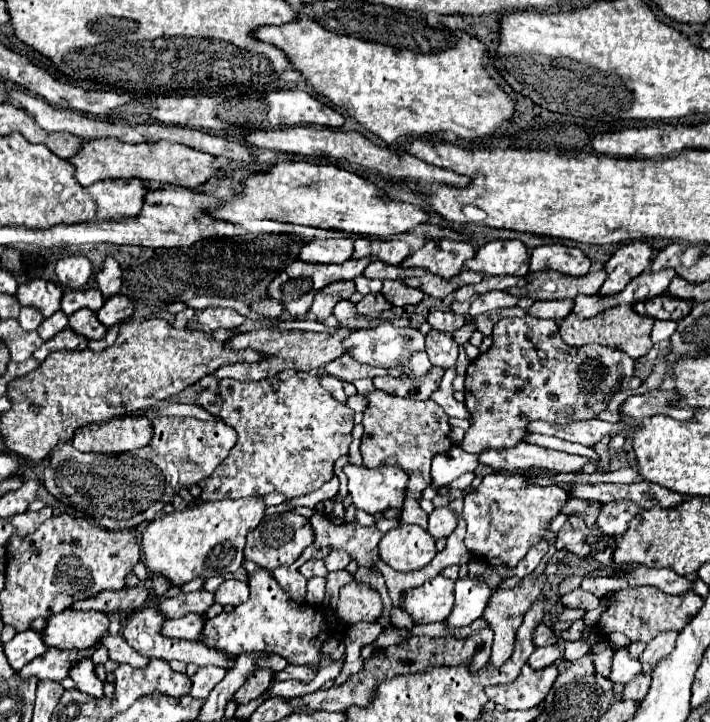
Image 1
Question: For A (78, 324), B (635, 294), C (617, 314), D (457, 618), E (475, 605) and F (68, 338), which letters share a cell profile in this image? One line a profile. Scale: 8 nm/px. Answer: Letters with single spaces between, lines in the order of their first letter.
A
B
C
D E
F

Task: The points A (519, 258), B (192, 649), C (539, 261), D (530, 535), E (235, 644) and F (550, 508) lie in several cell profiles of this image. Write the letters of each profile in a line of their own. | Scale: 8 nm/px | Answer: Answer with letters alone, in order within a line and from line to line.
A
B
C
D F
E

